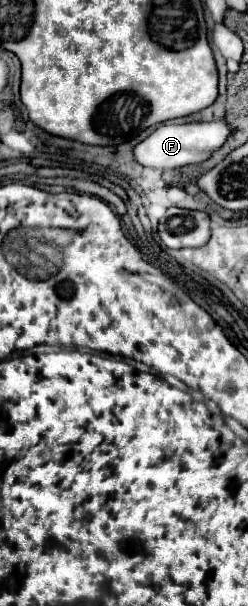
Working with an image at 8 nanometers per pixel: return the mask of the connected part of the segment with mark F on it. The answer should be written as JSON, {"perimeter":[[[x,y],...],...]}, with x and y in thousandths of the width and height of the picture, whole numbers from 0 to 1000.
{"perimeter":[[[847,200],[847,203],[742,203],[742,206],[702,206],[702,203],[661,203],[645,206],[621,219],[605,219],[581,233],[565,233],[540,243],[540,262],[573,276],[613,276],[613,279],[718,279],[742,272],[798,272],[823,269],[871,246],[887,246],[919,226],[927,213],[911,200]]]}

